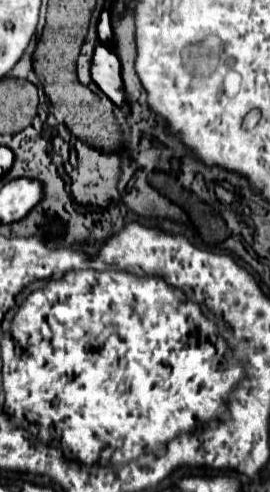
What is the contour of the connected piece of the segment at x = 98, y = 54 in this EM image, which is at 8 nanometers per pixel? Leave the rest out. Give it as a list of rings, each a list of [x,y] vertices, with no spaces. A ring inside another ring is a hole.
[[[103,44],[95,46],[91,62],[91,80],[109,96],[113,104],[123,108],[123,82],[119,80],[119,60]]]

